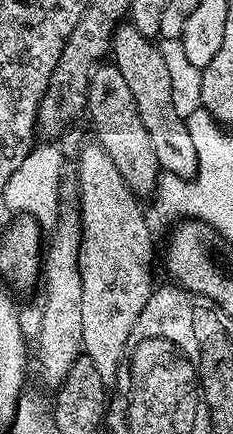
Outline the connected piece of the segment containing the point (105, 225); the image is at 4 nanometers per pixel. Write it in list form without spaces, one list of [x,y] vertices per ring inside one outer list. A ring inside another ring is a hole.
[[[97,142],[84,145],[78,156],[76,199],[82,214],[82,241],[78,255],[84,290],[80,297],[80,318],[84,325],[82,350],[84,355],[92,358],[92,366],[96,366],[100,378],[110,382],[118,367],[121,364],[123,367],[137,326],[136,318],[156,287],[151,221],[144,208],[138,205],[139,197],[131,192],[124,178],[120,178],[116,162],[108,158]]]

